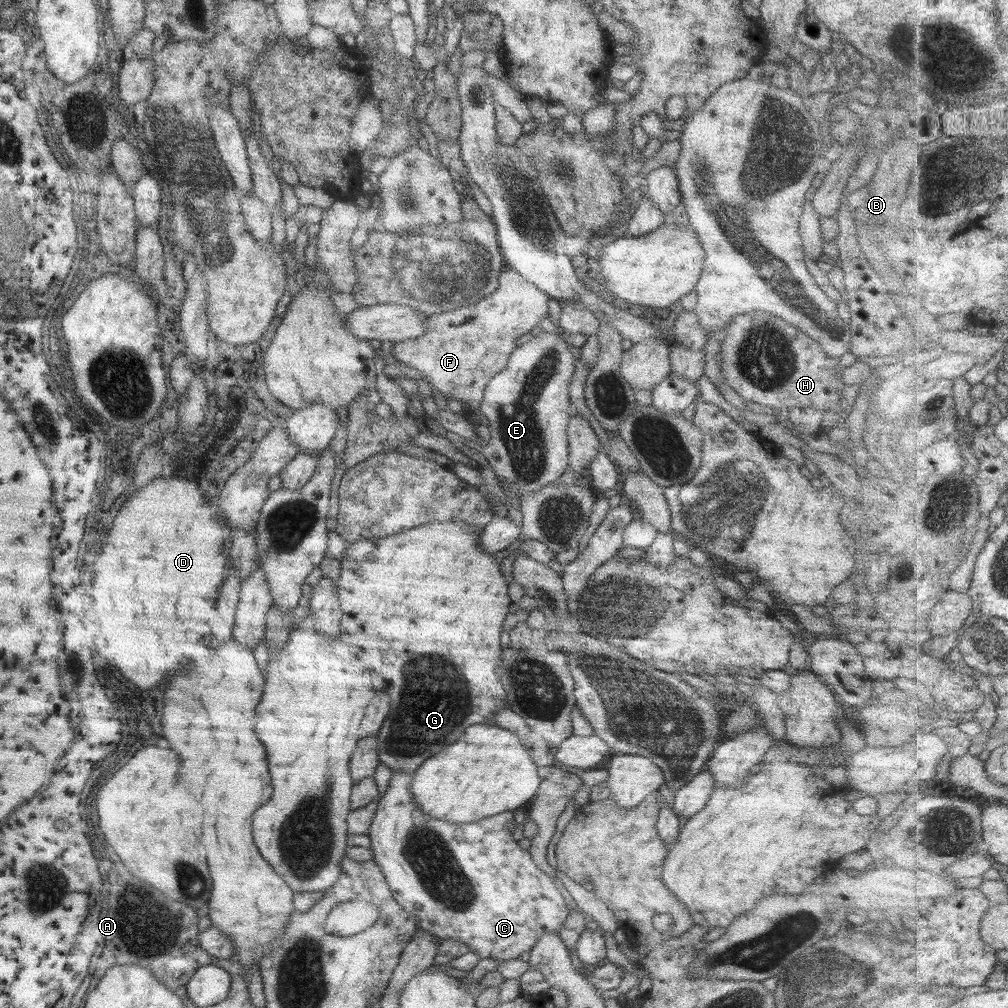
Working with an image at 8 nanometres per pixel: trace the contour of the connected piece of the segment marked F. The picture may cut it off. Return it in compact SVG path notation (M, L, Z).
M503 268L497 277L495 291L481 298L473 306L469 305L469 308L459 310L457 316L461 316L461 312L463 312L463 318L465 318L461 324L451 324L453 316L455 316L453 312L435 313L435 316L427 315L423 320L424 331L412 339L394 342L390 353L397 363L417 370L421 374L422 380L425 380L428 386L439 394L439 397L446 400L452 398L457 400L458 404L468 406L479 419L479 425L488 427L486 418L479 410L485 385L496 372L505 367L509 355L516 348L516 338L533 331L536 327L538 328L539 321L548 317L547 300L547 295L533 287L533 284L521 279L521 276L516 272Z

